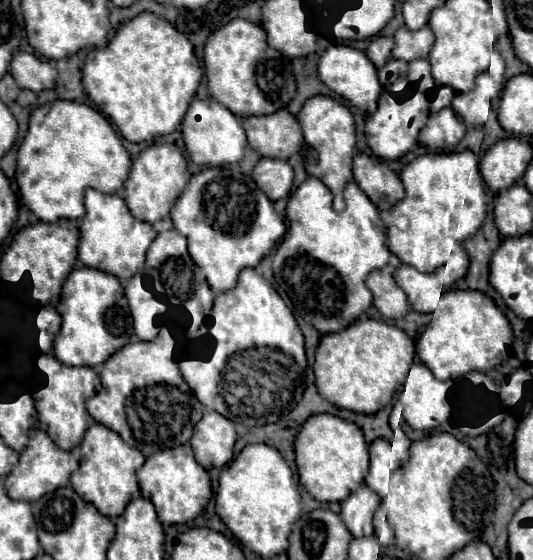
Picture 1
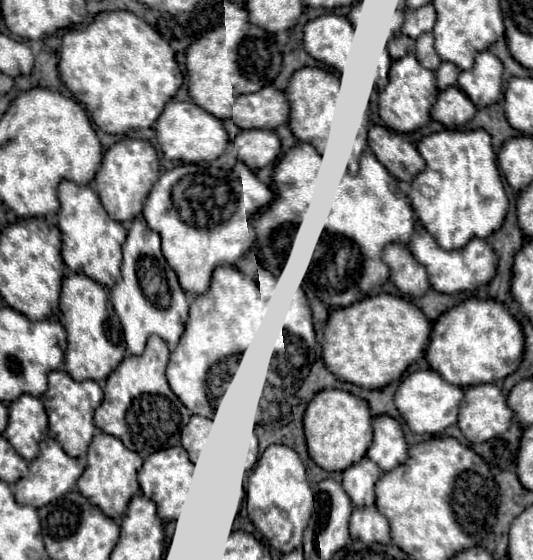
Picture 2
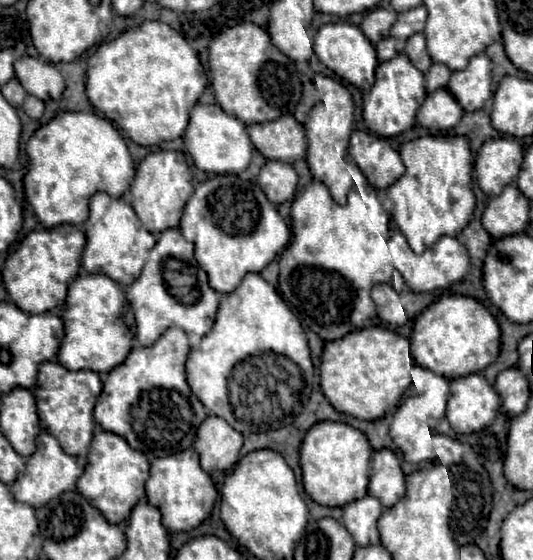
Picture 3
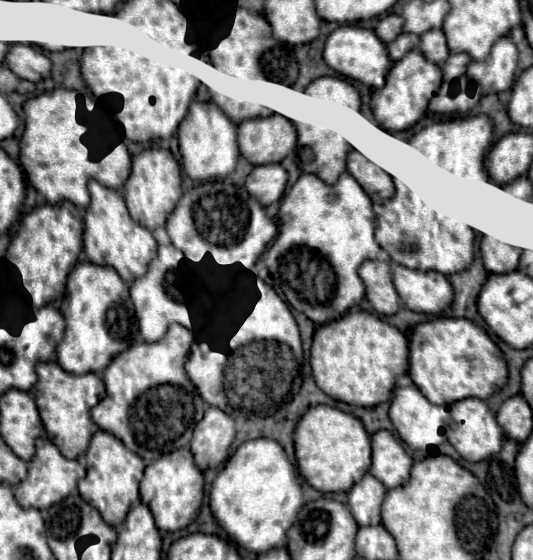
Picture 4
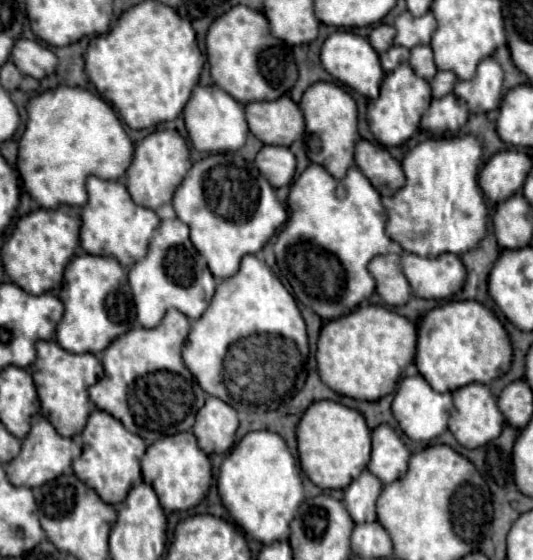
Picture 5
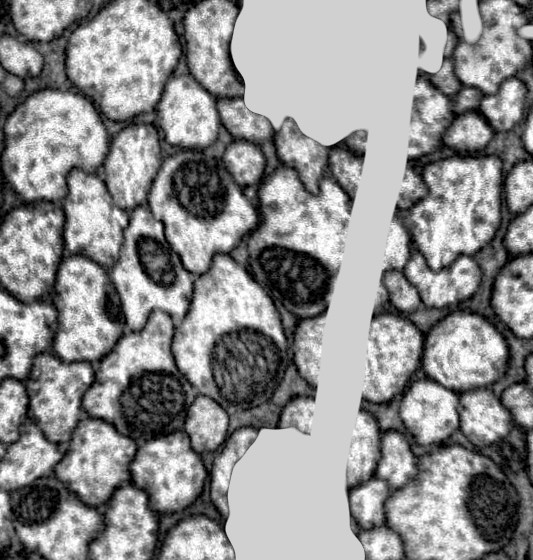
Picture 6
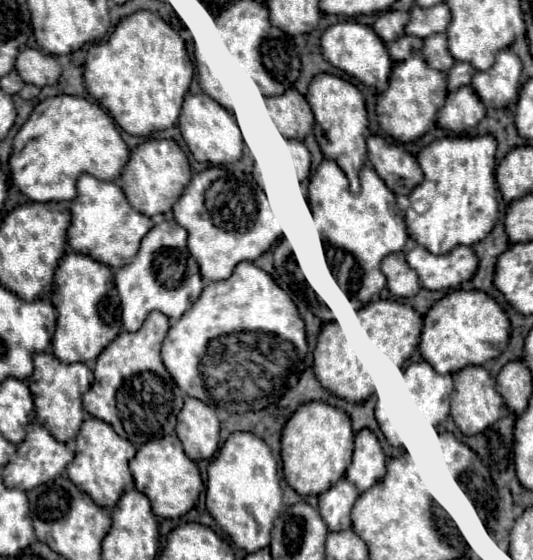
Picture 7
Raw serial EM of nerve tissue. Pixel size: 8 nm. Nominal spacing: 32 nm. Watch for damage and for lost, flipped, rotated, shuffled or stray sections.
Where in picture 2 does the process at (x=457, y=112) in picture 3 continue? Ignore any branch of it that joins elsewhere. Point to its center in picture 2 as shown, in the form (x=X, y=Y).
(x=455, y=108)

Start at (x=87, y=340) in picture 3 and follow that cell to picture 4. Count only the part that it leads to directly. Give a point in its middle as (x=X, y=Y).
(x=101, y=318)

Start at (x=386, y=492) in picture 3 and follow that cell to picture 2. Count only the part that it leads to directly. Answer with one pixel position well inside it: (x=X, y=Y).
(x=389, y=451)

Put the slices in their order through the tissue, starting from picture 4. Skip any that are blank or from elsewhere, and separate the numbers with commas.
4, 5, 1, 7, 2, 6, 3

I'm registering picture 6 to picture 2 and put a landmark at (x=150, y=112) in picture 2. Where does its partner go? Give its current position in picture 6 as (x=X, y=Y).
(x=153, y=91)

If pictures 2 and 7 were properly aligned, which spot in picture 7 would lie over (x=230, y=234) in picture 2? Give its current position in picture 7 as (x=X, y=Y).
(x=253, y=238)

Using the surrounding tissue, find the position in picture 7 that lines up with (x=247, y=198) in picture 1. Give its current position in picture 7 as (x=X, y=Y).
(x=249, y=197)

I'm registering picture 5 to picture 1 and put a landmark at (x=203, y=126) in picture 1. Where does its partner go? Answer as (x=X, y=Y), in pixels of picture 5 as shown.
(x=205, y=114)

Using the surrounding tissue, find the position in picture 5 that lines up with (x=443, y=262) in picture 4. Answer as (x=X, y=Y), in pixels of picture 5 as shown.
(x=456, y=242)

